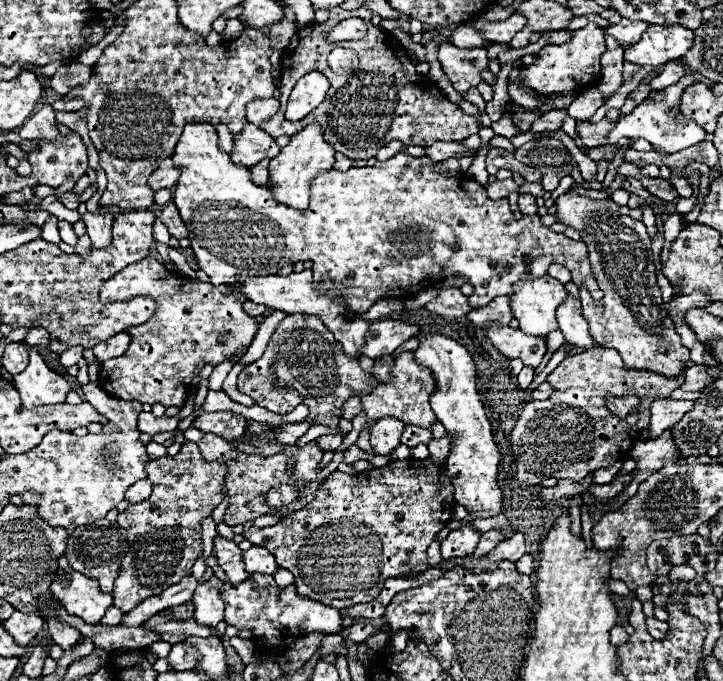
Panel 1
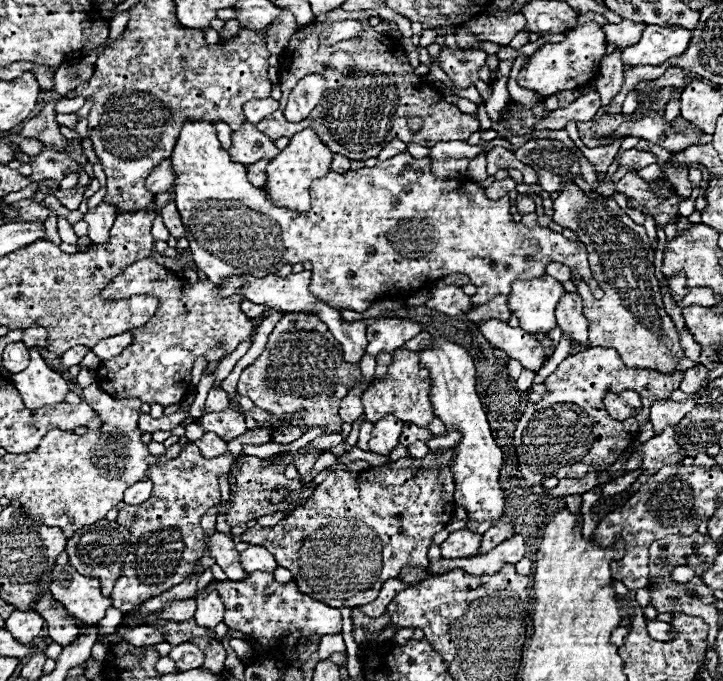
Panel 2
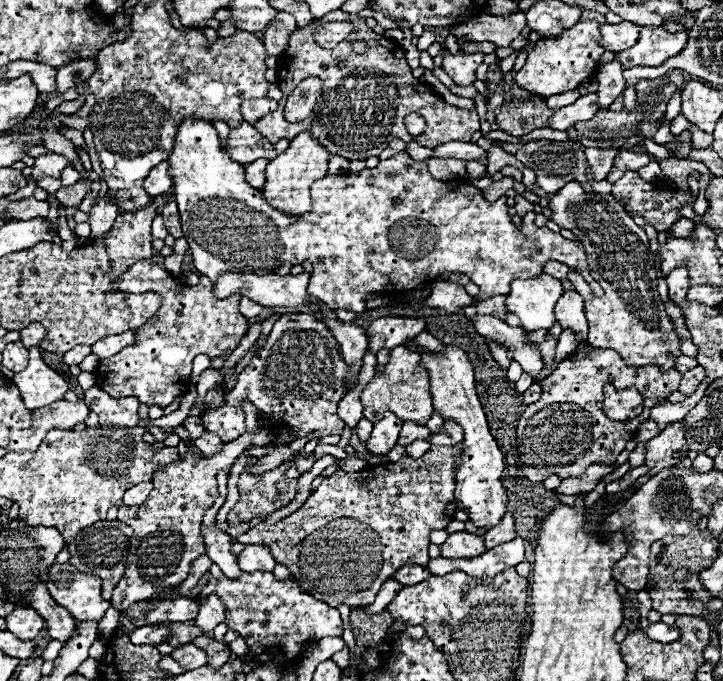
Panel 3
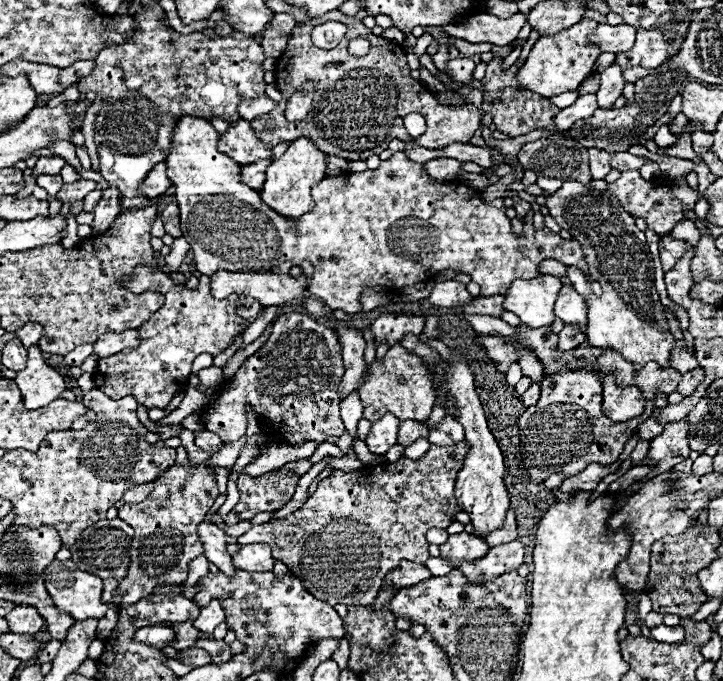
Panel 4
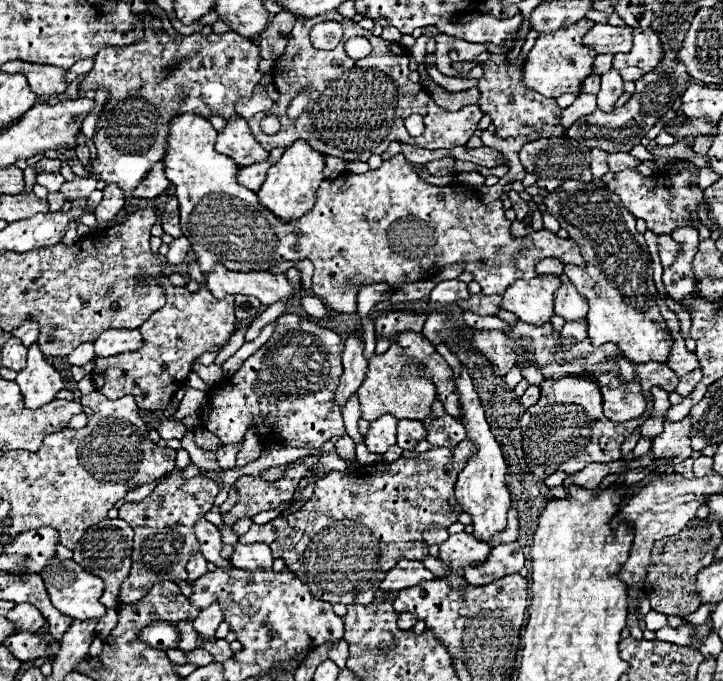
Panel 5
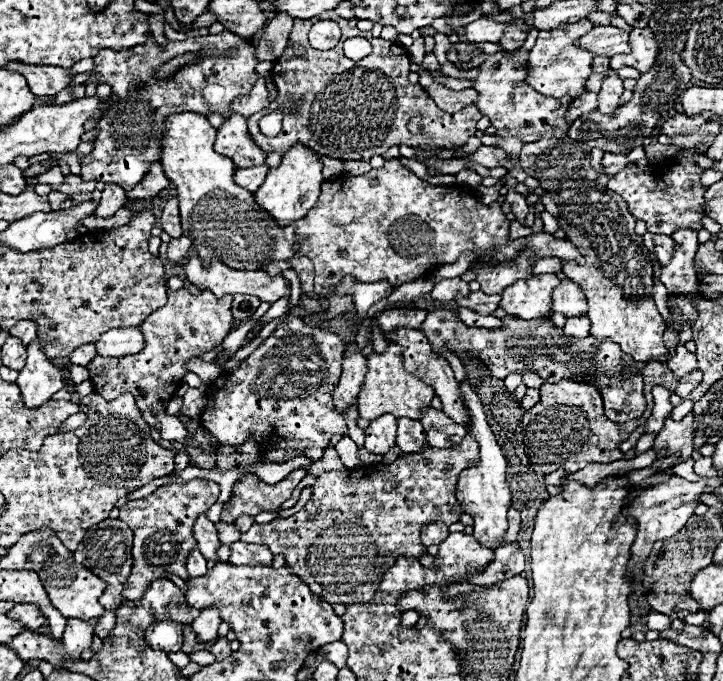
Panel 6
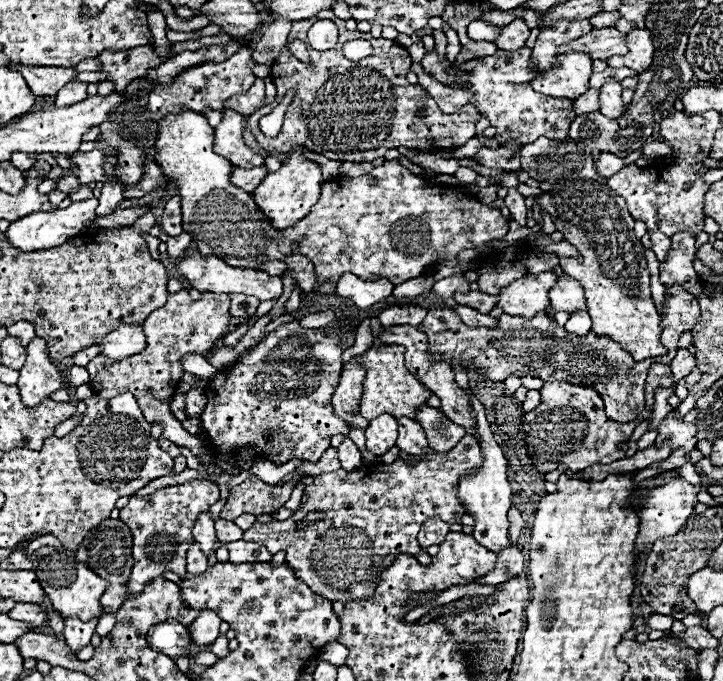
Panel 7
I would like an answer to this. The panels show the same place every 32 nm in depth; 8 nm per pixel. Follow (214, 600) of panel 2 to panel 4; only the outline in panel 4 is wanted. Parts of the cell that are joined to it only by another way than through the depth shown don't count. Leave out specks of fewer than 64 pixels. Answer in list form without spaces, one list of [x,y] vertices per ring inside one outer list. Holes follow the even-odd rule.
[[[212,598],[210,604],[200,608],[200,616],[194,620],[194,624],[196,628],[200,628],[202,636],[212,636],[214,628],[224,620],[226,620],[226,614],[224,614],[224,608],[220,606],[220,600]]]

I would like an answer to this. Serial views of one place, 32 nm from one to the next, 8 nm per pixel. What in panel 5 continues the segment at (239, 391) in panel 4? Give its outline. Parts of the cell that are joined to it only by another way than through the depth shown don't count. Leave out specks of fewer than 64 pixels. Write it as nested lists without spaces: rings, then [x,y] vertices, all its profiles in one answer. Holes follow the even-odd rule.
[[[282,314],[276,320],[276,328],[270,340],[260,350],[256,350],[240,366],[236,374],[224,378],[224,382],[220,380],[220,384],[212,388],[210,402],[206,410],[200,414],[202,426],[214,432],[222,444],[236,444],[244,440],[250,422],[254,422],[258,436],[262,438],[262,444],[278,442],[282,446],[296,446],[296,448],[314,444],[312,454],[316,454],[318,448],[326,444],[332,436],[342,436],[346,432],[342,416],[338,414],[338,404],[334,400],[338,380],[342,376],[342,350],[344,344],[334,330],[328,330],[318,322],[312,322],[308,316]]]

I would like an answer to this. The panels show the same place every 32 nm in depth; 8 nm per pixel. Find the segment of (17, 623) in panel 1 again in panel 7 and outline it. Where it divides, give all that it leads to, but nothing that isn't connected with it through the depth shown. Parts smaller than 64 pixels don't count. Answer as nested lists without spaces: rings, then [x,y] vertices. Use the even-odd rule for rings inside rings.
[[[16,604],[12,608],[12,612],[8,612],[8,616],[14,620],[30,624],[30,628],[40,628],[46,622],[44,610],[36,608],[36,604]]]

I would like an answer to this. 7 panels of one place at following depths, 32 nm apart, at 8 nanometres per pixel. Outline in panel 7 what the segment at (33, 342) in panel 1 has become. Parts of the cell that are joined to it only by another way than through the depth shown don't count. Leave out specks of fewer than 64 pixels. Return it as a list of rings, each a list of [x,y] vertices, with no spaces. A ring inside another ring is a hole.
[[[20,320],[20,322],[16,322],[16,324],[12,324],[10,328],[8,328],[8,334],[10,336],[16,336],[16,338],[20,338],[20,342],[26,346],[32,338],[36,338],[36,332],[34,332],[34,324],[30,324],[30,322],[26,322],[26,320]]]

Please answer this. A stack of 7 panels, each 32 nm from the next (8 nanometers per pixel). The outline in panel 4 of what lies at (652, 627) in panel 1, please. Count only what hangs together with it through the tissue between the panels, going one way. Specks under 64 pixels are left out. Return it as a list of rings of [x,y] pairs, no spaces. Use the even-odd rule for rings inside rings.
[[[660,624],[660,626],[654,626],[654,628],[650,628],[650,636],[652,636],[652,640],[660,640],[660,642],[680,642],[680,640],[684,640],[684,628],[672,628],[672,626],[664,626],[664,624]]]

